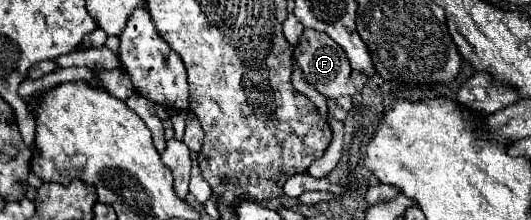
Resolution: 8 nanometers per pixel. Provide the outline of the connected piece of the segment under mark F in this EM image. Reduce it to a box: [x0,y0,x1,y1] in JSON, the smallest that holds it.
[293,29,367,99]

